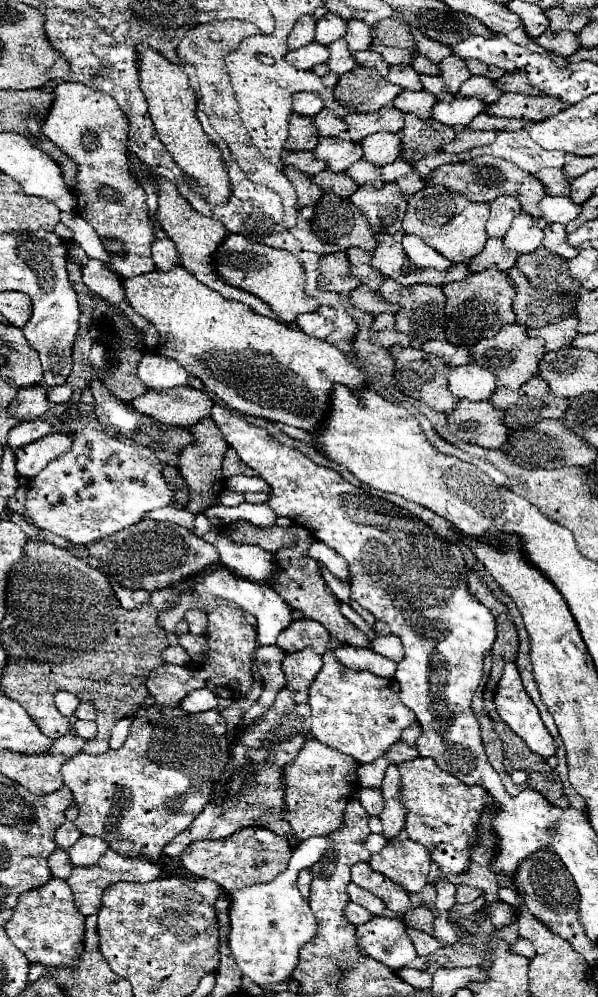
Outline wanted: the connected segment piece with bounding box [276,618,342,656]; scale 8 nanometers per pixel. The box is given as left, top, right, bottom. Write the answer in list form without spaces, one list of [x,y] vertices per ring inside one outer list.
[[[300,618],[296,622],[290,624],[290,628],[286,628],[276,642],[284,652],[300,652],[304,648],[316,648],[318,654],[322,656],[322,652],[326,652],[328,648],[340,648],[342,644],[330,636],[330,632],[316,620],[306,620]]]

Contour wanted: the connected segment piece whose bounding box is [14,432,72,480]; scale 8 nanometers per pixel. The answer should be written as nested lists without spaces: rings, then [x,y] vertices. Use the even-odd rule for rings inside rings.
[[[48,434],[20,450],[14,452],[16,456],[16,470],[20,478],[32,480],[34,476],[40,474],[40,470],[54,460],[56,456],[68,452],[72,446],[72,436],[70,434]]]

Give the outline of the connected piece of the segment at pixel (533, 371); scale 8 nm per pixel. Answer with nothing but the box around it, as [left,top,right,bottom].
[472,324,544,390]

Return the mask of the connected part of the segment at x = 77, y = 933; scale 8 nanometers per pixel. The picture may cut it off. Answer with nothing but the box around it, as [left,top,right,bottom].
[6,878,84,966]

